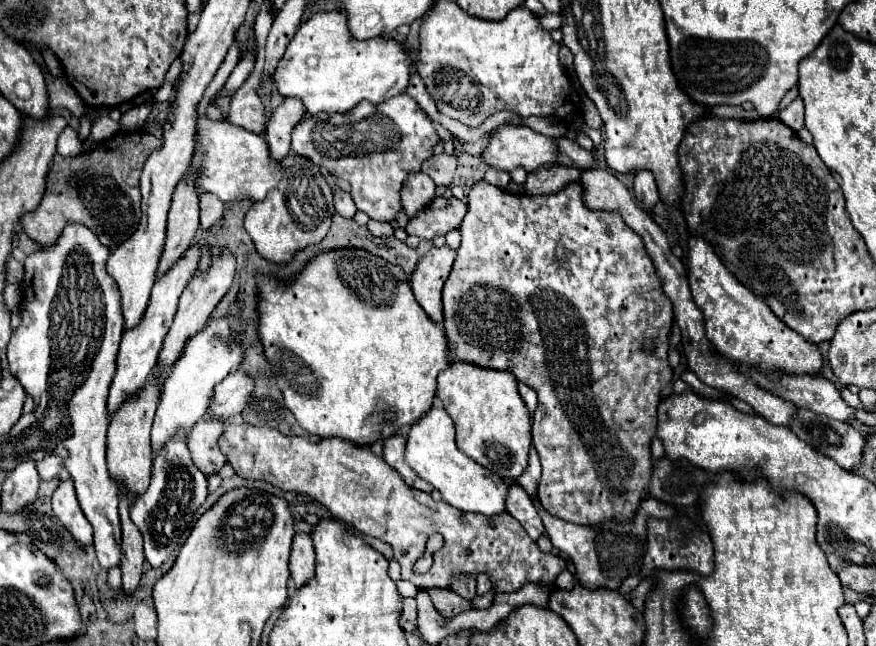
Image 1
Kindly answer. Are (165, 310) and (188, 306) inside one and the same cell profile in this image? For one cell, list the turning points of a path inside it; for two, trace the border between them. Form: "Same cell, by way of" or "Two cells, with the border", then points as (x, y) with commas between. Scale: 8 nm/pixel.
Two cells, with the border (154, 371), (163, 340), (173, 323), (179, 298), (187, 287), (189, 278), (193, 278)

